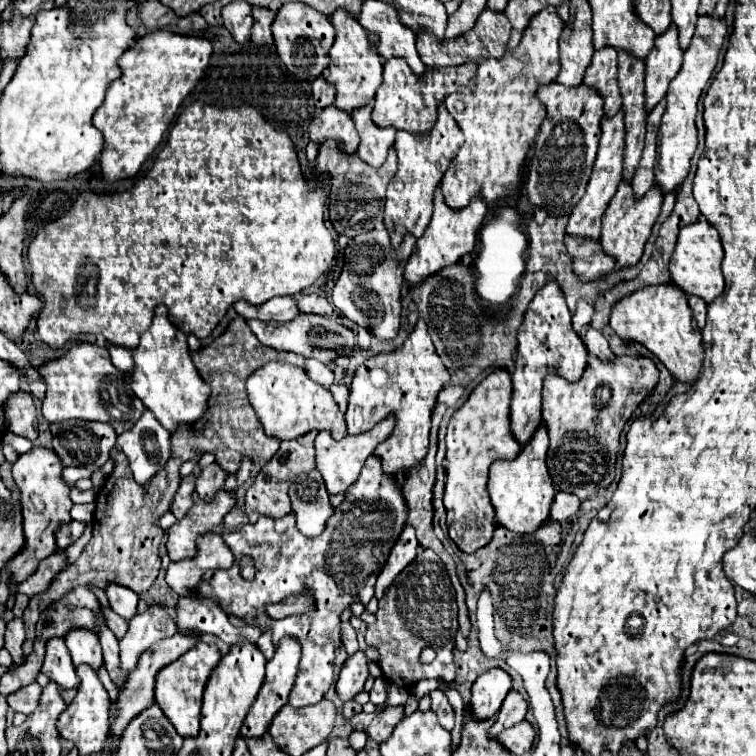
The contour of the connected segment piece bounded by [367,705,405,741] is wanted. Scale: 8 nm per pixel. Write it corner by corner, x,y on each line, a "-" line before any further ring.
397,705
397,707
387,707
385,711
381,711
381,715
377,719
371,721
371,725
367,727
367,733
373,741
385,741
391,731
395,729
395,725
401,721
401,717
405,715
403,711
403,705

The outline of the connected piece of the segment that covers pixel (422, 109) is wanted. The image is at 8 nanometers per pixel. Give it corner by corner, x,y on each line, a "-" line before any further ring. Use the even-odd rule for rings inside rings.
401,57
387,59
383,67
383,83
375,95
375,105
373,105
373,115
371,115
373,123
379,127
393,125
397,129
405,129
411,133
429,131
437,119
437,105
443,103
445,95
455,93
461,87
473,89
475,71
477,71
477,63
467,61
461,67
441,67
441,69
437,67
437,71
433,71
433,67
427,67
423,75
415,75
411,67
405,63
405,59

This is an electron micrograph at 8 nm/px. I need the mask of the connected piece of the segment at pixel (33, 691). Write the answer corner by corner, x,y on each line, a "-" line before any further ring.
31,683
27,687
21,687
19,691
15,691
13,695
7,697
7,703
13,711
21,711
25,715
29,715
35,707
37,707
37,701
39,701
39,695
41,695
41,687
37,683

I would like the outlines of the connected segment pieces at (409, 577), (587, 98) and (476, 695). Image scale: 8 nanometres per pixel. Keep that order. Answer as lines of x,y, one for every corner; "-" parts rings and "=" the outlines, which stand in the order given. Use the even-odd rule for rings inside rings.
425,549
419,559
413,559
413,563
407,565
403,575
395,577
387,593
379,599
379,609
375,613
377,623
367,627
365,641
367,645
379,649
377,663
391,683
399,687
411,687
417,681
429,677
443,679
447,683
455,681
453,647
459,625
457,613
453,611
457,611
455,591
445,565
435,551
-
423,647
433,647
437,651
437,657
431,665
423,665
419,661
419,653
=
553,81
537,91
539,101
547,107
547,119
543,119
537,139
533,143
527,197
533,205
545,207
549,215
569,215
585,193
593,161
599,147
599,121
603,117
603,95
585,83
579,87
561,87
=
499,667
479,675
479,679
473,683
473,689
471,689
473,715
477,719
489,719
491,715
495,715
503,699
507,697
507,693
511,691
511,685
513,685
511,675

